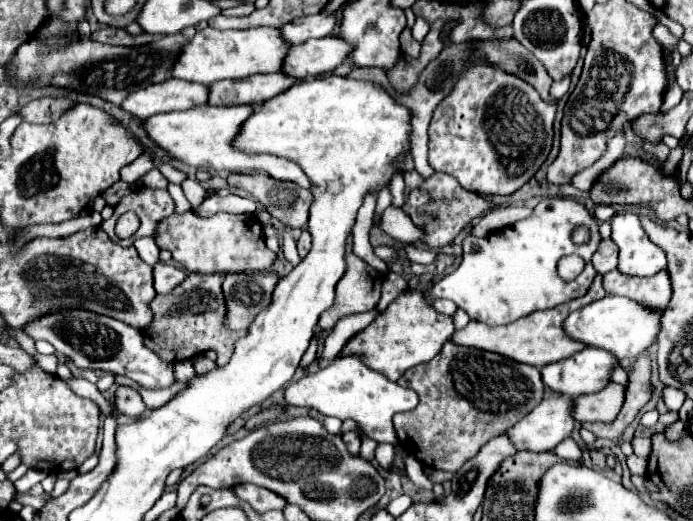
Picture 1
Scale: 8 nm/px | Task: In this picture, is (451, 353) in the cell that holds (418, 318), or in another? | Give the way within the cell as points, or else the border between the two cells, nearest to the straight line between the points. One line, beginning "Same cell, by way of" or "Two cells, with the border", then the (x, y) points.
Two cells, with the border (397, 382), (404, 375), (404, 372), (407, 372), (410, 368), (430, 362), (434, 356), (437, 356), (442, 351), (444, 344), (450, 340)

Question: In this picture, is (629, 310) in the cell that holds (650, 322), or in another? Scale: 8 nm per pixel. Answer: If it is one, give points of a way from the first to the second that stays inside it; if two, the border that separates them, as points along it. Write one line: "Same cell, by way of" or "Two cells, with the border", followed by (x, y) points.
Same cell, by way of (640, 320)

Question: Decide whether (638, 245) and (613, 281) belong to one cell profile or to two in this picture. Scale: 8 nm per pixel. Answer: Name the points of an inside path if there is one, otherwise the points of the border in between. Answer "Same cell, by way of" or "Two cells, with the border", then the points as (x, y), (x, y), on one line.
Two cells, with the border (617, 269), (620, 272), (623, 272), (625, 275), (641, 277), (650, 277), (660, 272), (660, 270), (667, 269)

